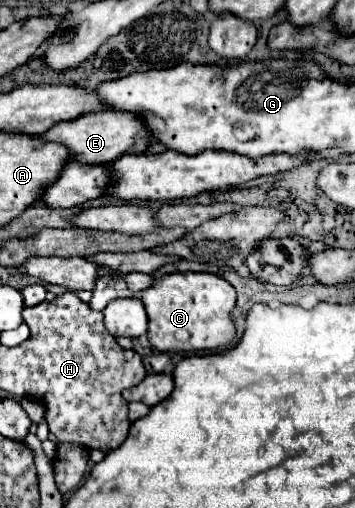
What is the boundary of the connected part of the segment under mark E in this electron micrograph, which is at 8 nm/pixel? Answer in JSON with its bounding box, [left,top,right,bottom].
[39,111,149,165]

